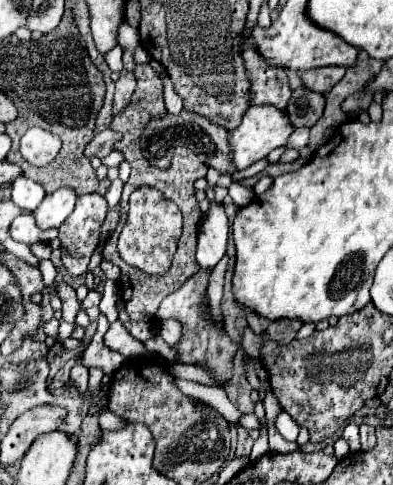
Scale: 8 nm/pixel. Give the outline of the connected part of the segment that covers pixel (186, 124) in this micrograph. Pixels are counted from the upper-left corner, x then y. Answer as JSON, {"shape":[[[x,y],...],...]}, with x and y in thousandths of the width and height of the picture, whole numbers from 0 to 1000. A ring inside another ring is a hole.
{"shape":[[[463,229],[458,237],[422,237],[412,245],[387,245],[366,270],[361,270],[361,311],[372,320],[372,328],[392,340],[392,344],[407,344],[407,348],[422,348],[433,340],[433,328],[438,328],[438,315],[443,315],[443,303],[453,299],[468,299],[478,307],[489,307],[504,328],[555,353],[595,353],[595,340],[580,340],[585,336],[585,291],[580,291],[580,266],[570,262],[555,262],[545,258],[539,249],[509,241],[509,237],[494,237],[494,233],[478,233],[478,229]]]}

